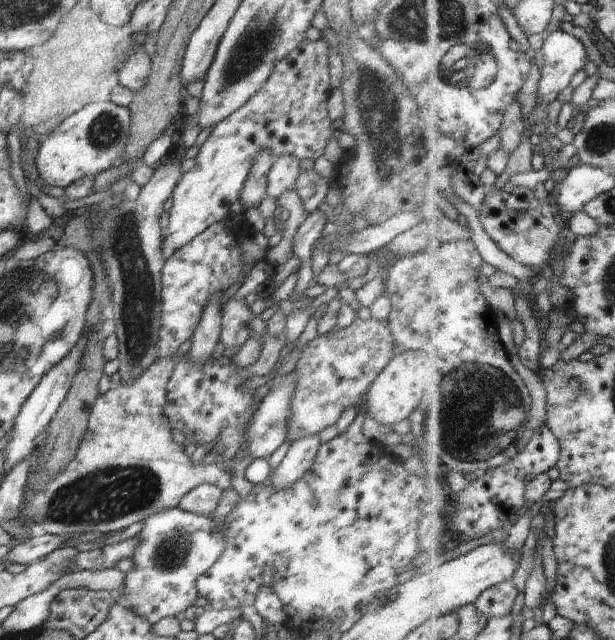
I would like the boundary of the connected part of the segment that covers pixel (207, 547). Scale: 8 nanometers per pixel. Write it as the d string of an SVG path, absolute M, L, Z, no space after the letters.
M178 507L154 513L143 522L144 527L138 533L140 545L131 559L134 567L125 573L126 585L114 598L120 605L126 605L126 609L138 613L138 617L146 617L146 621L156 624L194 605L199 595L196 583L224 553L227 531L224 523L218 525L214 521L213 513L192 515Z

